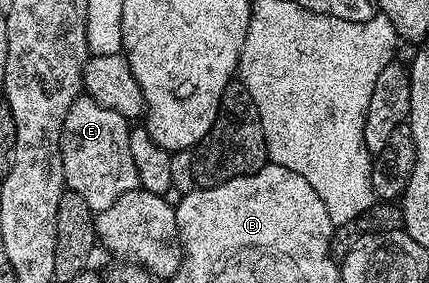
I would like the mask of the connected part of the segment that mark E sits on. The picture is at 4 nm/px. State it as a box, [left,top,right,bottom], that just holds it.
[59,95,139,214]

